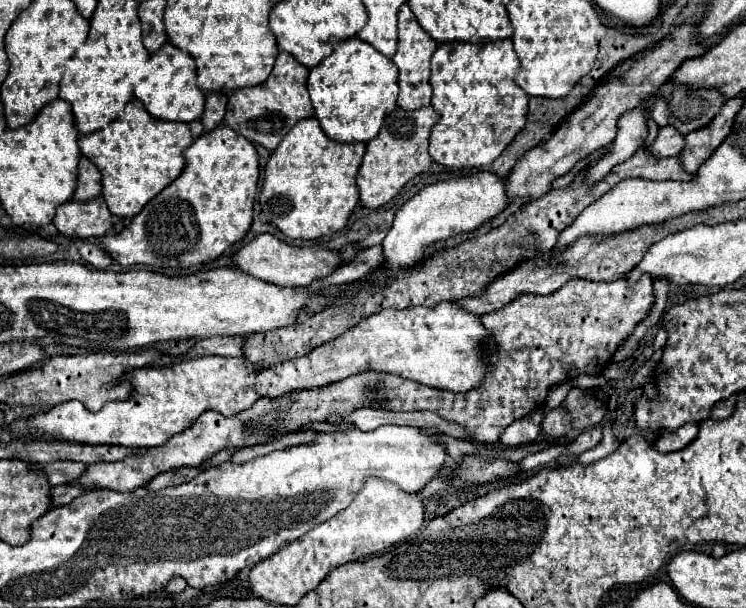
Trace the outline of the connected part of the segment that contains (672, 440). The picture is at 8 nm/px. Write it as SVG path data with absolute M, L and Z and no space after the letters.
M685 423L677 431L663 431L657 438L655 445L658 451L671 453L671 451L679 451L679 449L687 447L695 437L697 437L697 425Z

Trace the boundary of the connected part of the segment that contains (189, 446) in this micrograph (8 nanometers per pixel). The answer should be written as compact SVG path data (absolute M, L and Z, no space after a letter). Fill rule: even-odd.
M643 275L635 285L629 285L625 277L611 283L571 279L551 295L519 295L503 309L481 317L487 335L493 339L493 353L485 359L487 373L483 383L469 393L425 387L417 381L391 373L363 371L319 389L299 389L275 399L263 397L253 407L231 417L207 411L191 425L191 429L171 437L167 445L151 447L139 455L125 457L125 461L93 463L79 479L71 481L71 485L81 485L87 491L109 489L117 493L131 493L133 489L145 487L147 481L163 471L185 465L197 467L223 449L237 451L257 443L271 443L289 431L297 433L305 425L327 423L331 415L347 417L365 407L381 411L433 411L439 417L465 427L475 441L497 443L505 427L543 407L545 395L553 385L573 381L579 375L601 375L605 365L613 359L617 347L633 335L635 327L647 317L653 303L655 295L651 275ZM371 391L379 395L371 397Z

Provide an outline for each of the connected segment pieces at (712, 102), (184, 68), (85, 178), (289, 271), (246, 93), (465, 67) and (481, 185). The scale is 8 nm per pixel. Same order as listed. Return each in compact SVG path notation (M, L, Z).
M675 85L671 99L667 101L669 107L669 125L673 125L679 133L687 135L699 127L705 127L725 105L727 97L715 87L681 87Z
M167 43L163 45L163 49L155 51L149 57L151 63L151 73L135 87L135 97L145 105L147 113L155 119L163 119L163 121L195 121L201 117L203 113L203 103L205 103L205 93L197 87L195 83L195 61L193 57L183 51L177 49L175 45Z
M81 157L77 189L73 199L89 201L91 197L99 197L99 195L101 195L101 173L87 157Z
M269 233L253 237L245 247L241 247L233 255L233 267L237 267L247 275L259 277L267 283L281 285L281 287L299 287L299 285L307 287L313 279L327 277L333 269L337 269L337 265L339 265L337 251L323 249L323 247L293 247Z
M279 51L275 67L265 83L255 87L245 87L229 95L223 123L231 127L235 133L247 137L251 143L263 145L265 149L273 151L299 119L313 117L313 105L307 93L307 75L309 69L305 65L301 65L289 53Z
M511 39L487 41L483 45L451 41L441 43L431 59L431 107L439 113L439 121L431 129L429 155L433 161L451 169L473 169L493 163L503 149L513 141L527 119L527 93L513 83L513 75L519 69L519 59Z
M479 171L473 175L459 175L453 179L425 185L415 197L411 197L405 205L397 209L393 227L381 243L383 255L387 259L387 275L393 275L399 269L423 261L423 253L431 243L473 231L481 223L499 215L507 207L503 183L505 181L501 177L487 171Z

